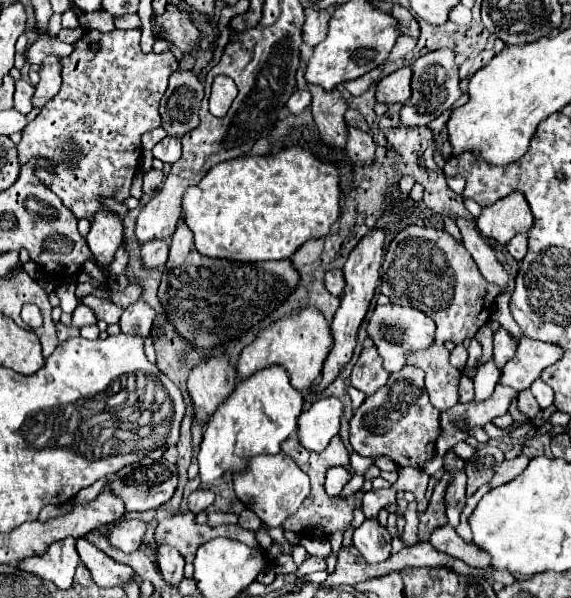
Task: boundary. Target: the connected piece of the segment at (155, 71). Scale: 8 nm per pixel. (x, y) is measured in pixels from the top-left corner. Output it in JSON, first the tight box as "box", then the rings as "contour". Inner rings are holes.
{"box":[18,30,178,220],"contour":[[[98,30],[88,32],[80,42],[74,44],[74,52],[70,56],[62,58],[62,88],[60,88],[60,92],[42,108],[42,112],[28,124],[28,128],[22,130],[22,140],[18,144],[20,164],[26,164],[34,156],[46,156],[48,160],[52,160],[52,164],[56,164],[56,174],[48,174],[44,170],[36,170],[36,172],[38,172],[40,180],[44,180],[44,184],[48,184],[48,188],[52,188],[52,192],[64,202],[64,206],[74,212],[76,218],[94,220],[94,214],[100,208],[106,208],[104,204],[100,204],[102,196],[110,196],[110,198],[114,198],[118,202],[124,202],[130,196],[130,184],[132,184],[132,178],[134,178],[134,174],[138,170],[138,160],[140,160],[140,154],[142,154],[140,136],[144,132],[154,130],[154,128],[158,128],[162,124],[160,122],[160,114],[158,114],[158,106],[160,106],[162,94],[166,92],[168,78],[170,78],[170,74],[174,70],[178,70],[178,62],[176,62],[172,52],[166,52],[166,54],[144,54],[140,50],[140,30],[112,30],[112,32],[106,32],[106,34],[102,34]],[[92,44],[98,44],[98,50],[92,50]]]}

